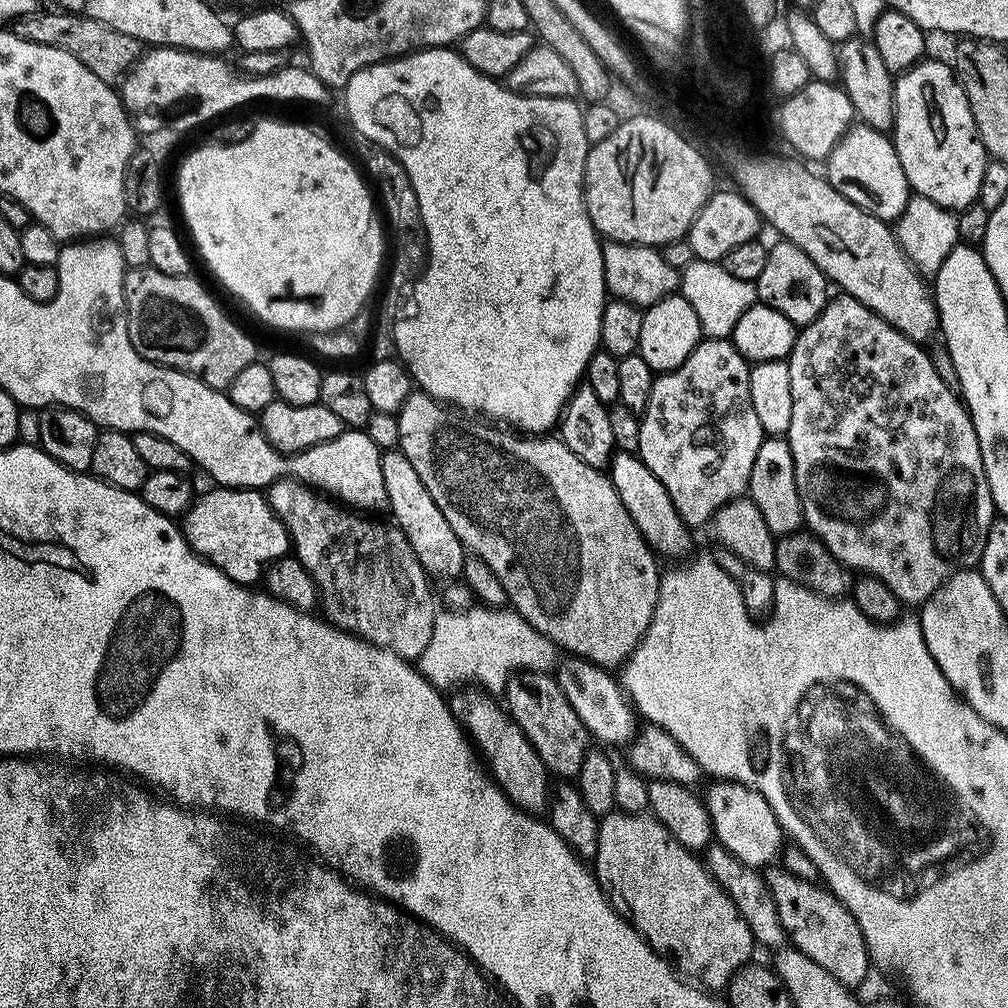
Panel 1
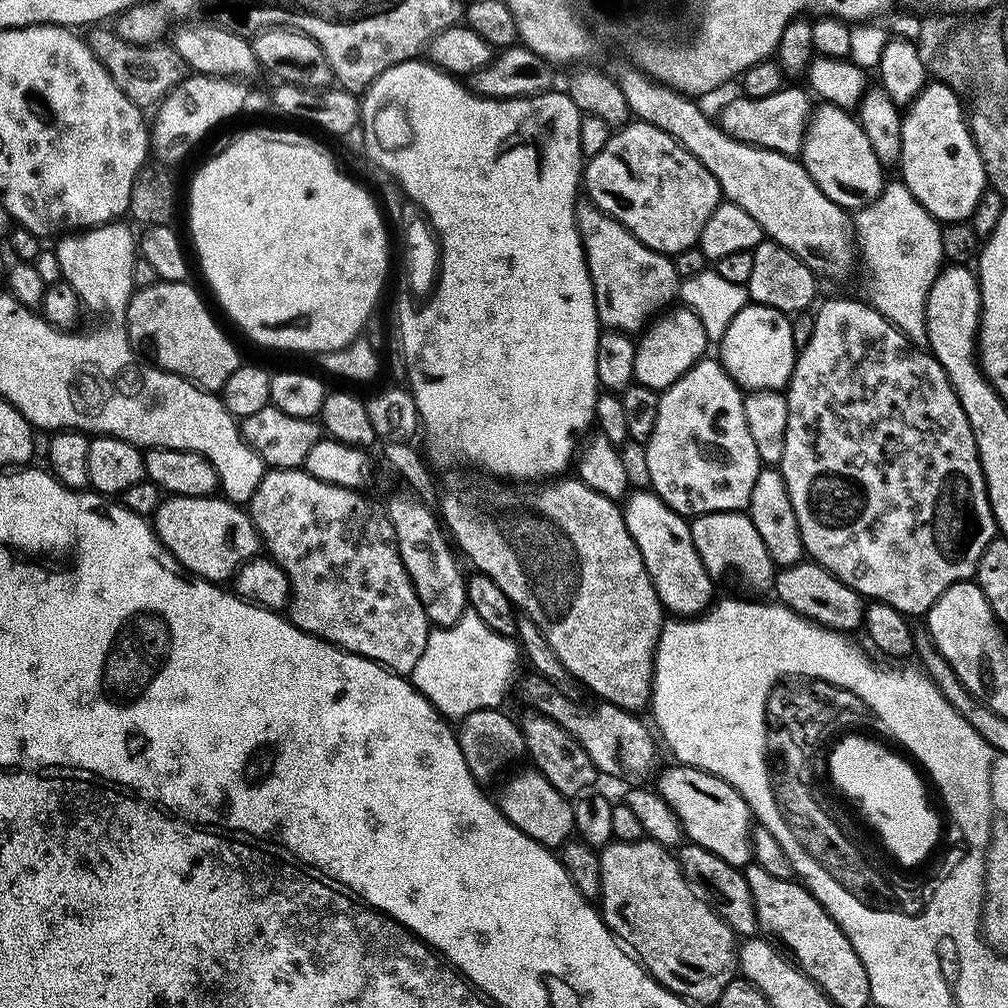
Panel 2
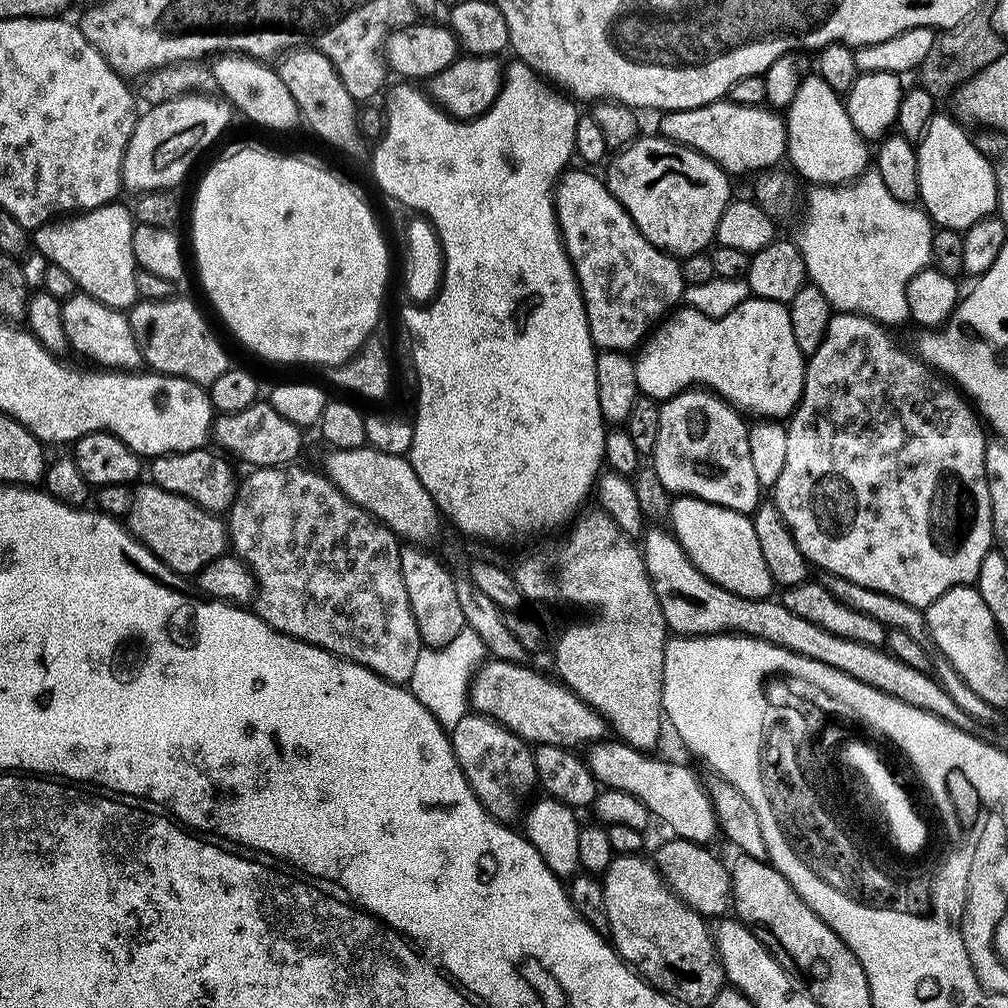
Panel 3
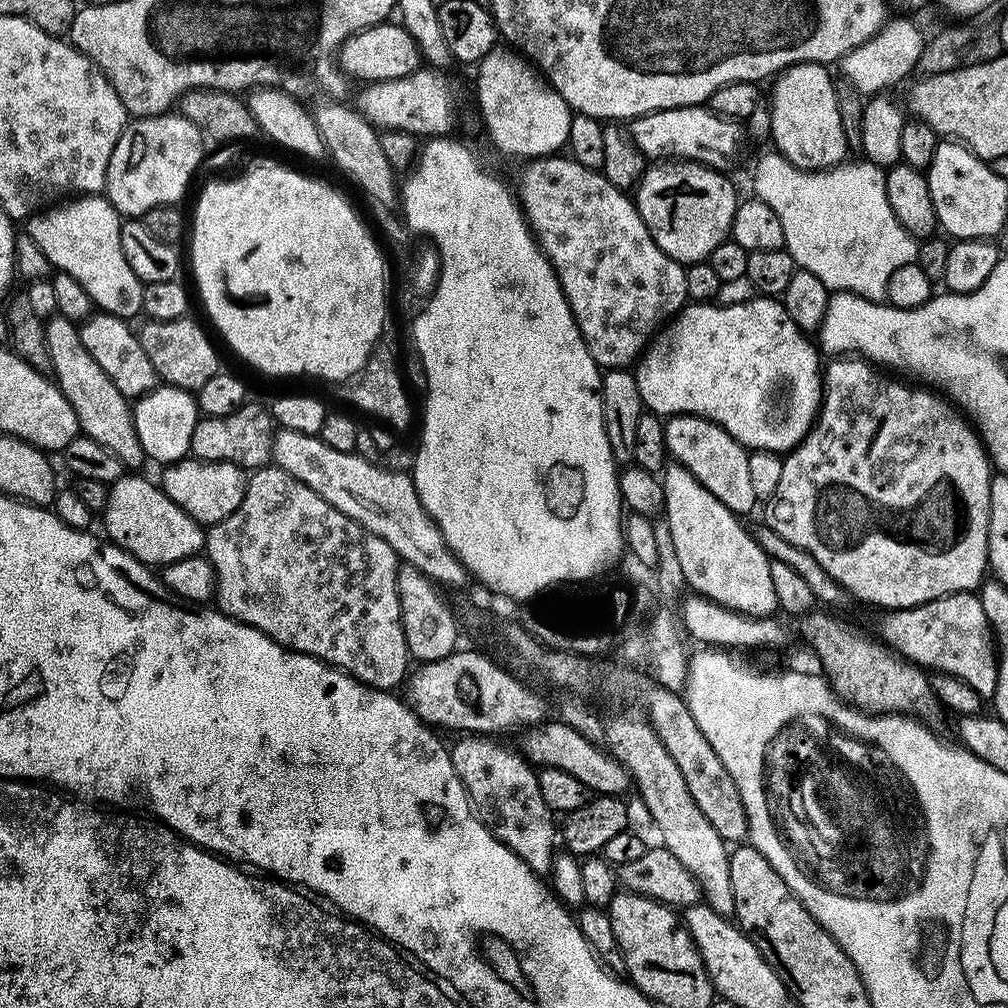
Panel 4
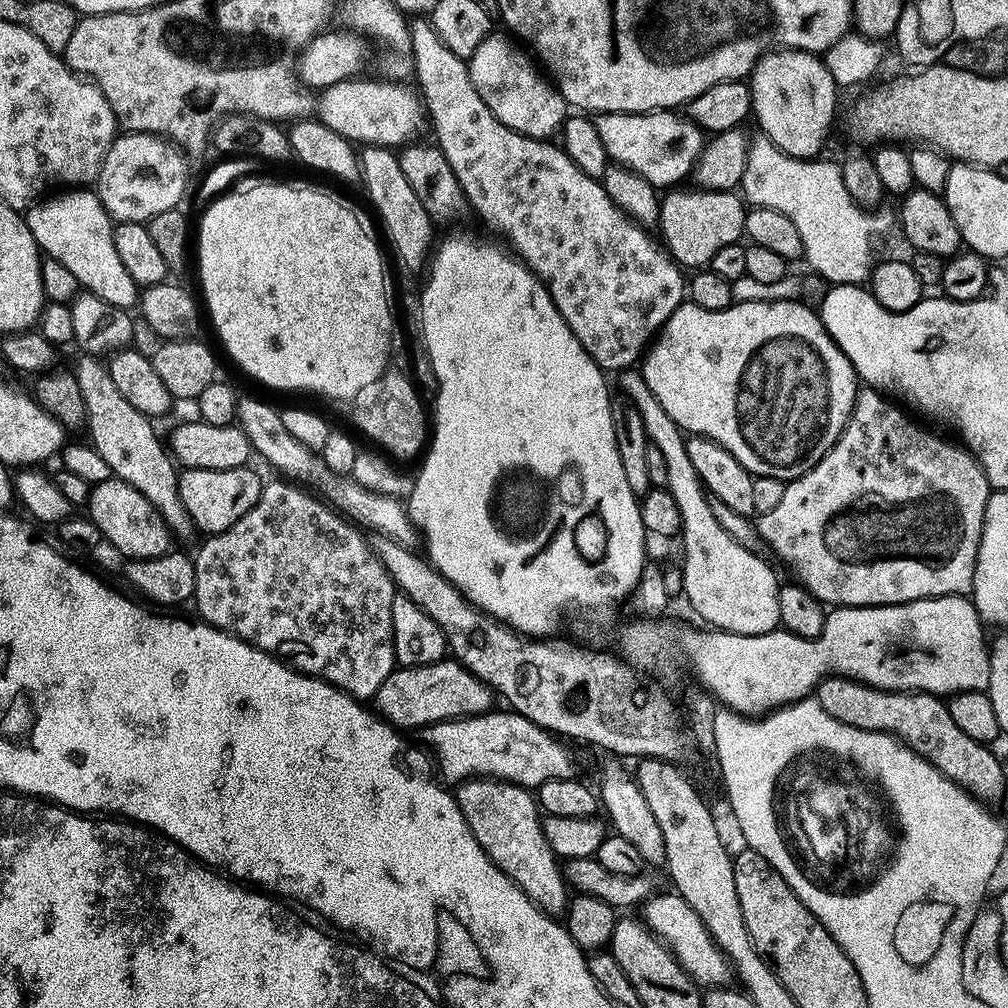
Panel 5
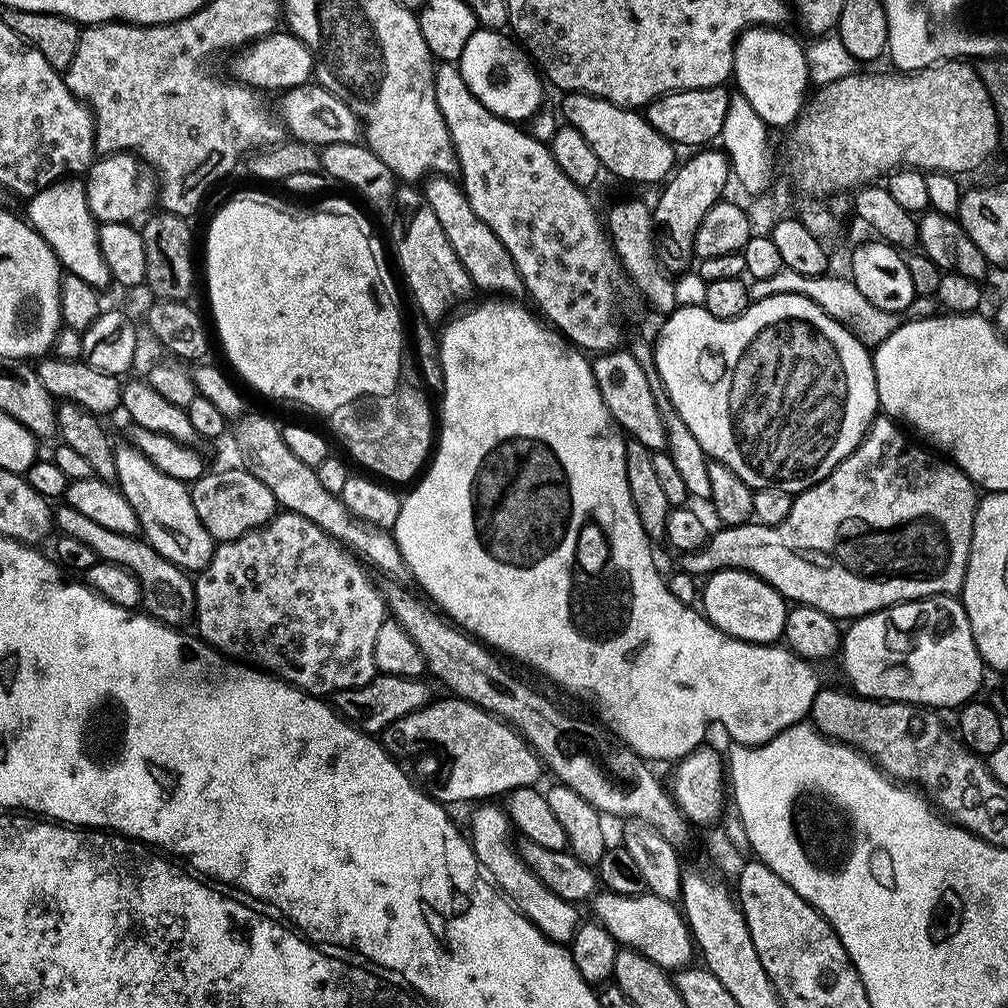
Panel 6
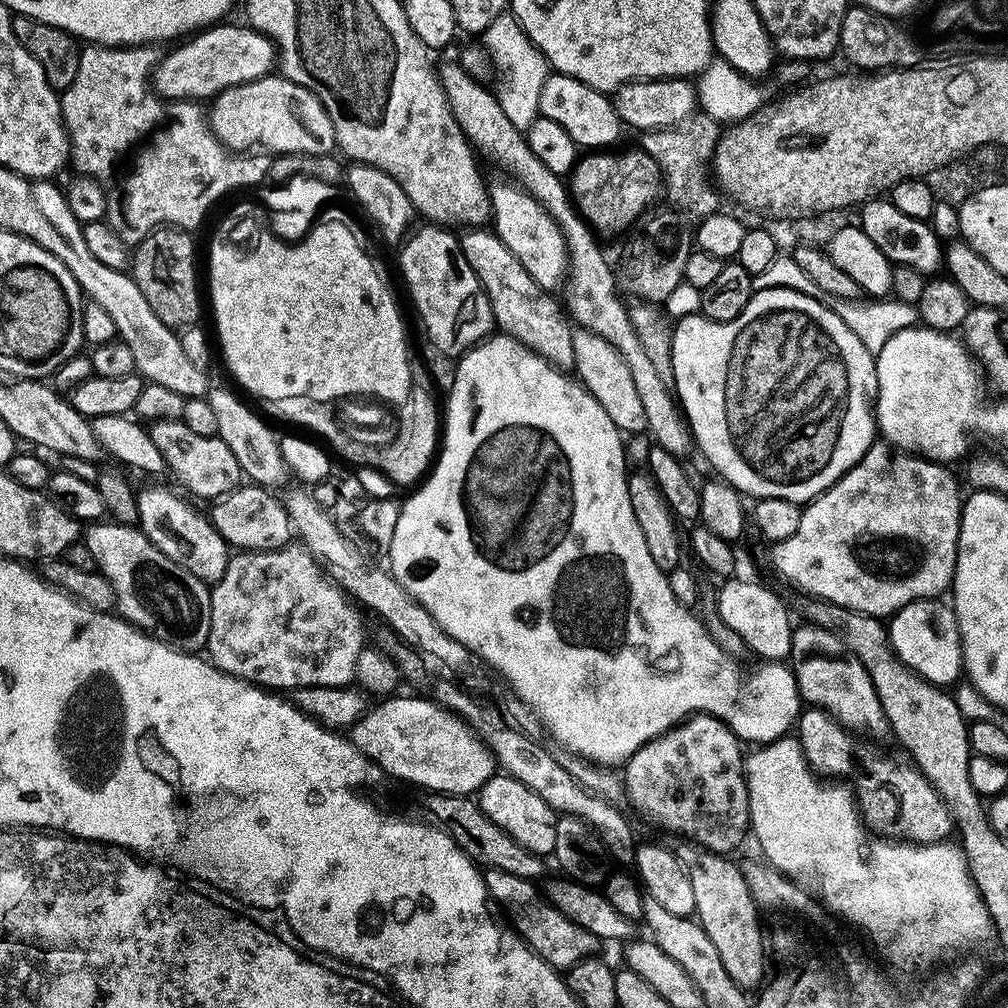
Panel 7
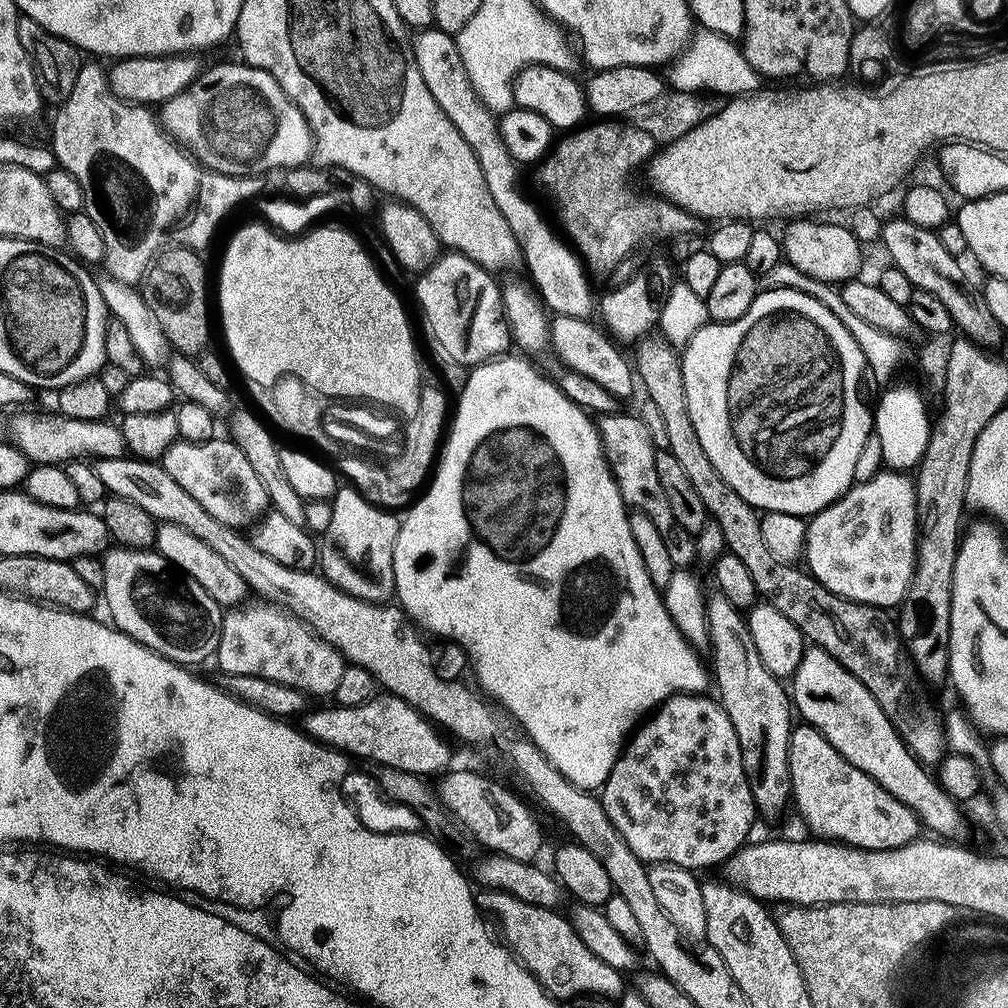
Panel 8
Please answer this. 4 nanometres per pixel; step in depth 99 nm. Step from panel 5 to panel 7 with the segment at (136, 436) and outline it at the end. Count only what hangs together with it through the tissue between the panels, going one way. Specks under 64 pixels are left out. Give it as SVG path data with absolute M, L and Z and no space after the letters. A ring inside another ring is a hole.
M140 488L136 494L138 502L138 527L145 532L166 558L178 562L194 578L211 586L217 584L225 573L230 555L230 545L224 541L222 534L212 525L211 519L196 509L191 508L182 497L168 488Z

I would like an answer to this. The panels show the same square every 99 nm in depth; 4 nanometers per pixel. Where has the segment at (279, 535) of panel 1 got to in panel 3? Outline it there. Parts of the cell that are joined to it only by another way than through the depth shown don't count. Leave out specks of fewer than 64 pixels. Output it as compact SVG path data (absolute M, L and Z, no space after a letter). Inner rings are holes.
M144 483L133 491L132 505L126 517L126 527L139 544L146 545L181 578L195 577L207 564L225 555L229 547L228 529L217 513L208 512L178 494L170 494L170 490L162 490L157 484Z

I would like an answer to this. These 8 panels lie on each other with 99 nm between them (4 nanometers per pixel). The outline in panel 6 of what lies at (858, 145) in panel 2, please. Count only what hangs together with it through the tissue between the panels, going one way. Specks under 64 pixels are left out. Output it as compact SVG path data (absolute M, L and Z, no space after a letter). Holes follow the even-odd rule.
M757 26L747 28L736 39L734 66L731 79L736 80L739 95L754 106L758 118L762 118L769 129L787 129L800 116L806 97L810 92L805 45L780 26Z

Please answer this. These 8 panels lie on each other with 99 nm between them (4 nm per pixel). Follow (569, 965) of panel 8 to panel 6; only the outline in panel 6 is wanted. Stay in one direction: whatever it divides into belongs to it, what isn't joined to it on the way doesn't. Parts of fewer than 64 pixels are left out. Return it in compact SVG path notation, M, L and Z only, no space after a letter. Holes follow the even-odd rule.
M484 802L477 805L468 828L466 827L476 861L480 863L488 879L512 901L513 908L520 911L531 924L538 926L548 938L567 945L582 923L582 915L576 909L579 907L573 901L558 898L558 894L554 894L554 890L550 890L550 886L546 886L546 882L542 882L542 878L538 878L538 874L520 857L519 847L514 840L512 844L514 825L507 811L495 804L497 803Z

